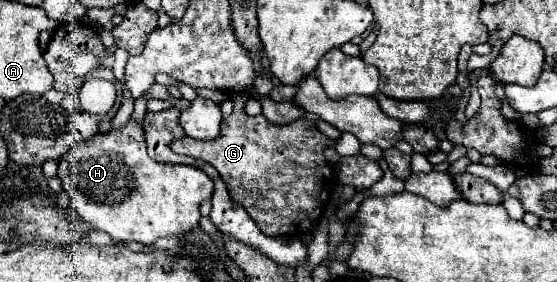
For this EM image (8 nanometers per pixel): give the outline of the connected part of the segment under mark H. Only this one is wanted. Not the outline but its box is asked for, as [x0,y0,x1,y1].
[58,121,214,245]

